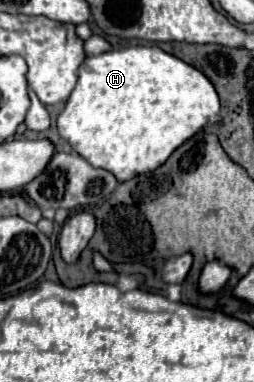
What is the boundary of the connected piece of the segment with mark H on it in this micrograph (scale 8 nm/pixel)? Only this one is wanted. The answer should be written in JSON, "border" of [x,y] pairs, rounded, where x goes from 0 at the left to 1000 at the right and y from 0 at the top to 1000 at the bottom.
{"border":[[[543,115],[343,147],[303,183],[303,220],[224,304],[224,340],[280,387],[358,435],[429,445],[461,471],[516,471],[539,455],[626,440],[713,372],[776,351],[807,325],[862,319],[862,257],[799,188],[642,136],[614,115]]]}

